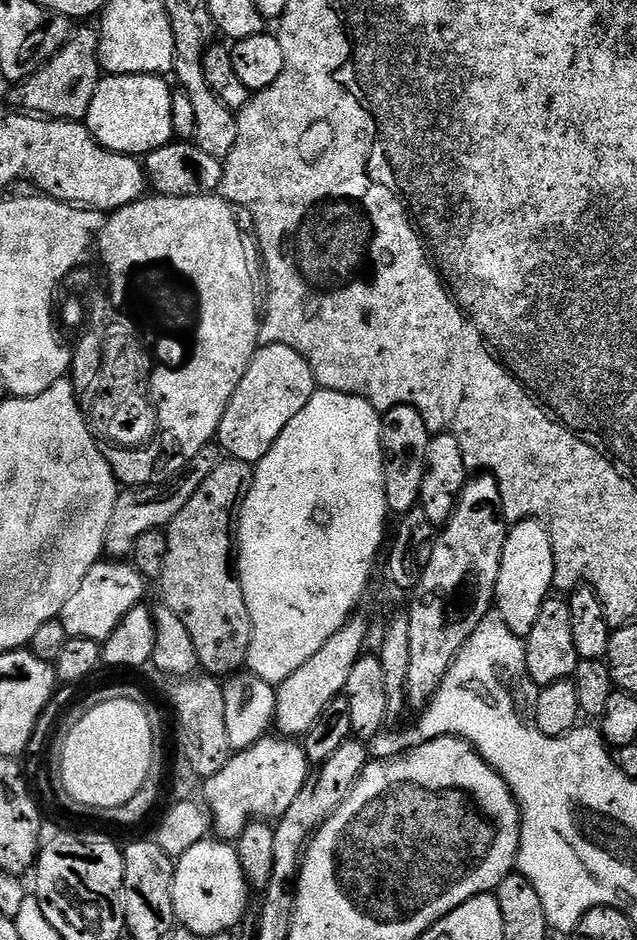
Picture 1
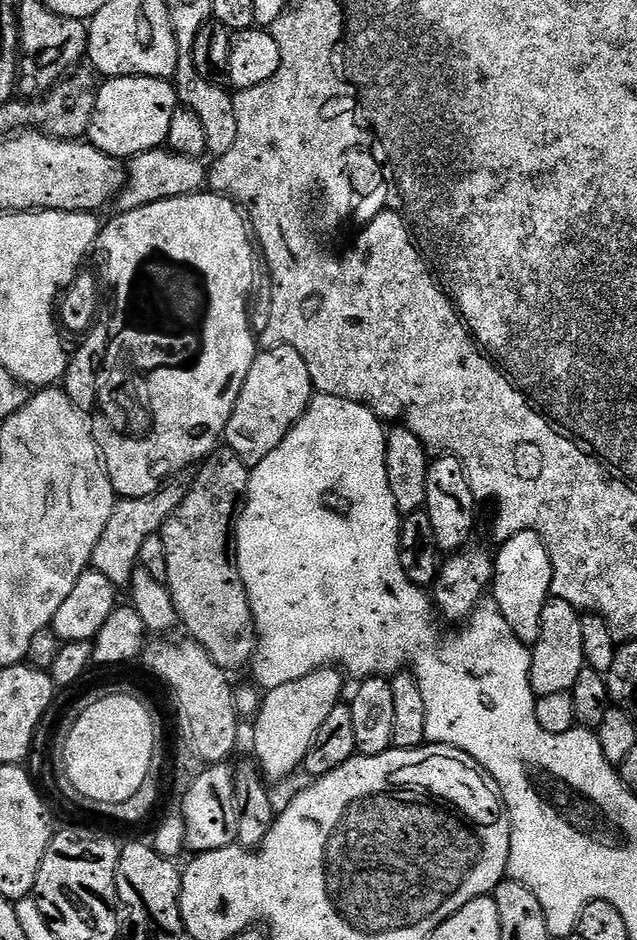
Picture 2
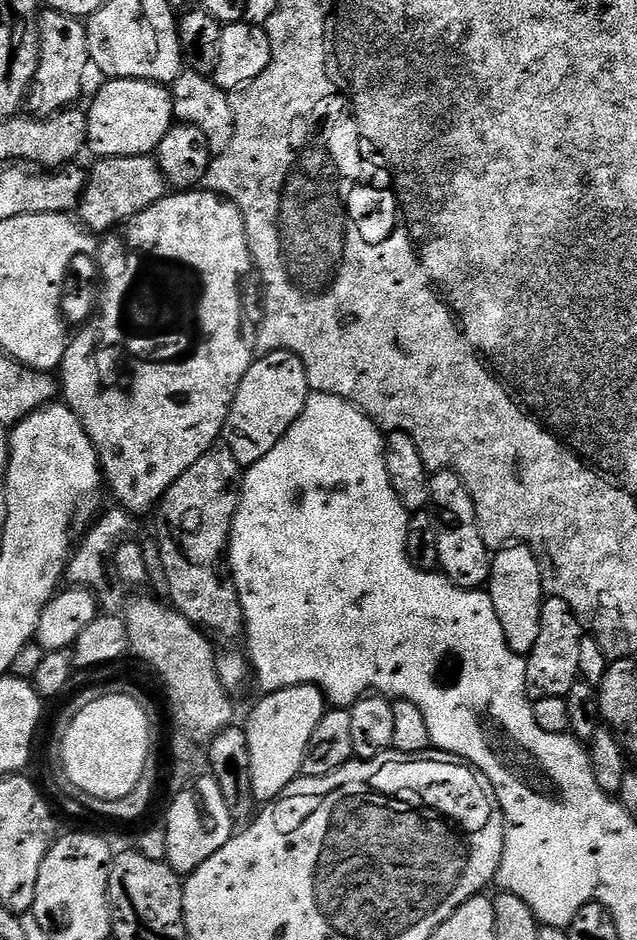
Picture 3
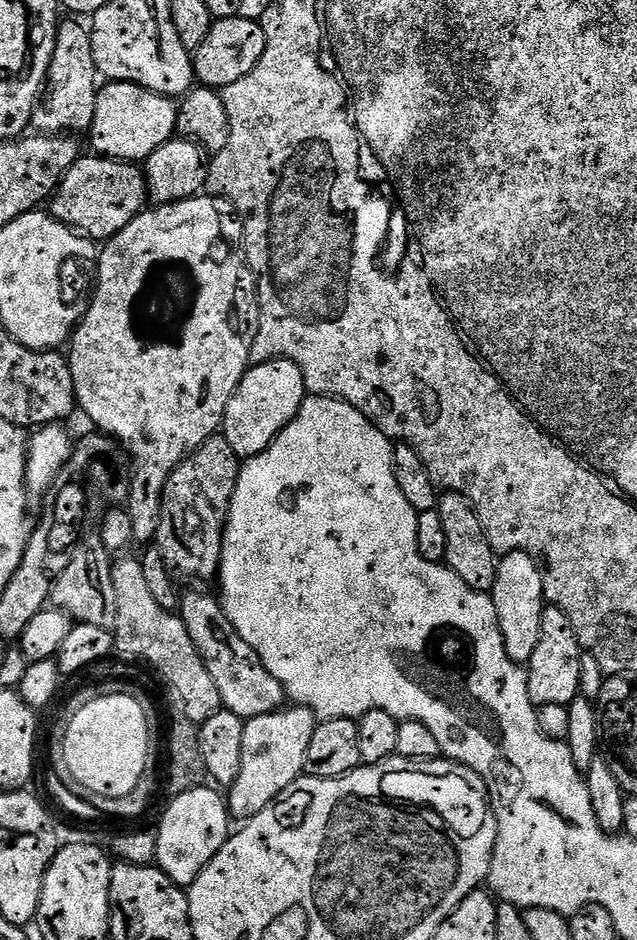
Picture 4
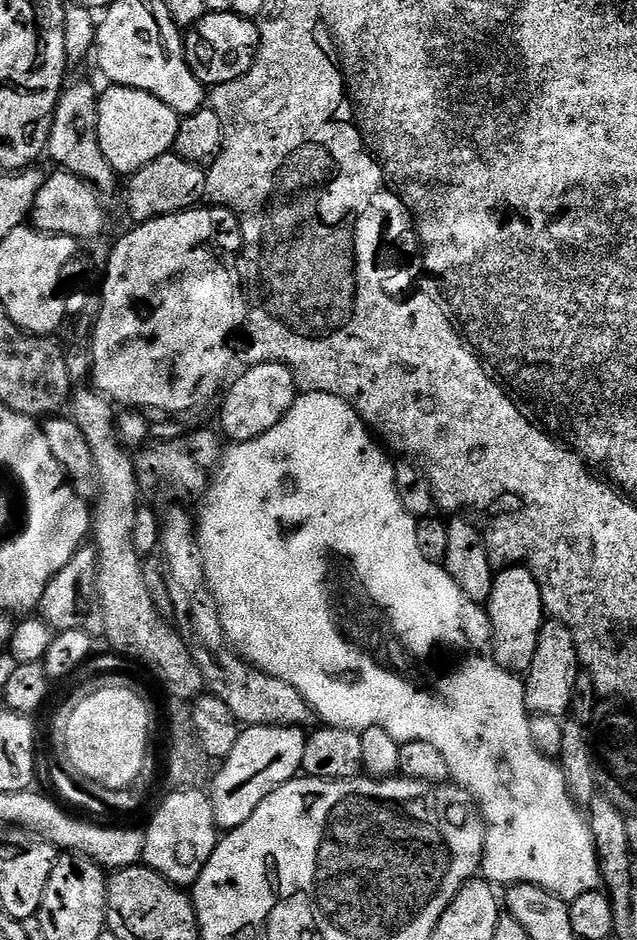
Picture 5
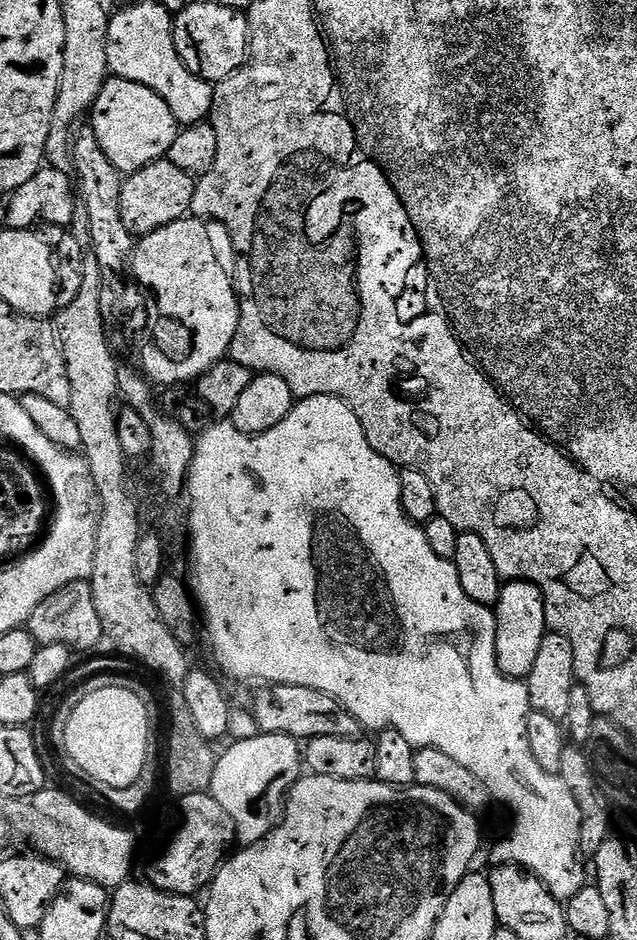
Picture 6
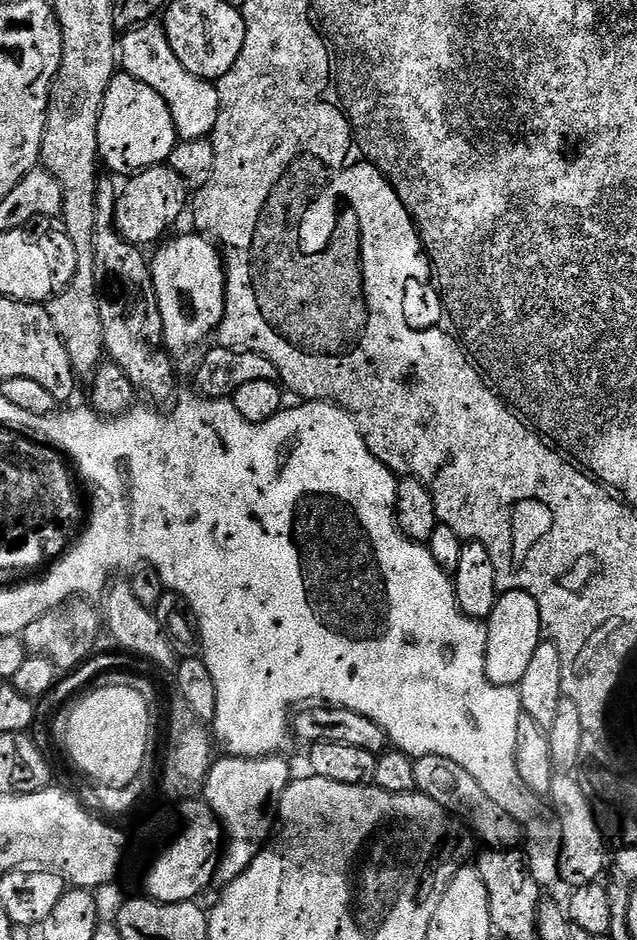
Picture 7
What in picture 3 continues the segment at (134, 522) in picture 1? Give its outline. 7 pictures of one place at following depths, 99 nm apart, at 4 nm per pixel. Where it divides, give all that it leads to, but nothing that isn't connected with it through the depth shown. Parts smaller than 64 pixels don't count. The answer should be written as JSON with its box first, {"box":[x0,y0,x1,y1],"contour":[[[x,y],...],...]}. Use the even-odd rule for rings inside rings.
{"box":[67,506,134,614],"contour":[[[112,506],[112,509],[85,534],[84,541],[81,544],[79,541],[68,562],[67,583],[91,592],[96,597],[99,611],[104,614],[119,613],[126,603],[126,595],[124,596],[126,588],[116,579],[112,567],[112,555],[116,553],[116,547],[131,533],[128,531],[132,528],[132,520],[134,520],[133,513],[119,506]]]}

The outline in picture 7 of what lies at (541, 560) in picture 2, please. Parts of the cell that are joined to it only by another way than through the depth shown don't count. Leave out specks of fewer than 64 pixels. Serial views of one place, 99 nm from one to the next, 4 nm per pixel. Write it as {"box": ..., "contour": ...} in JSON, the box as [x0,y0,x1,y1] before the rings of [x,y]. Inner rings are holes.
{"box":[486,592,542,688],"contour":[[[505,592],[497,599],[494,610],[486,621],[486,627],[486,674],[492,684],[503,688],[516,688],[534,659],[534,650],[538,650],[542,642],[540,604],[534,602],[529,592]]]}

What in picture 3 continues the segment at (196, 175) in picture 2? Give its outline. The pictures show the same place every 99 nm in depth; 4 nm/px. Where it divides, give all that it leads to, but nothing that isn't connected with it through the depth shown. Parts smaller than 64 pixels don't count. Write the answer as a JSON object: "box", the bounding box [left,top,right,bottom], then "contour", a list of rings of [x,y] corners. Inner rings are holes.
{"box":[78,155,170,233],"contour":[[[151,155],[114,156],[97,159],[95,163],[92,172],[90,168],[87,173],[88,184],[84,188],[84,197],[80,199],[78,209],[83,227],[93,233],[111,233],[117,226],[157,204],[169,191],[170,185]]]}

